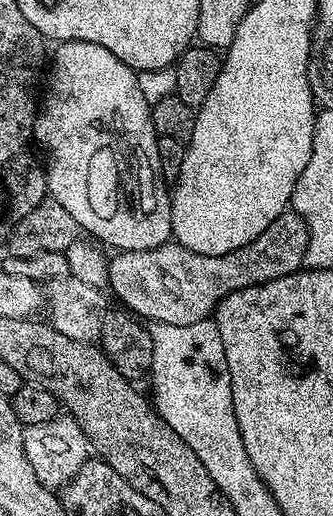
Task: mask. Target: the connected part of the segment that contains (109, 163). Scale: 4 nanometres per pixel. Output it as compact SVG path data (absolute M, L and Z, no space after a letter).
M63 41L52 50L53 66L49 69L49 86L44 86L43 100L37 110L37 116L33 118L33 139L38 146L41 145L49 152L49 165L45 169L45 184L50 198L57 200L63 205L64 210L75 219L75 223L81 231L89 232L88 236L94 242L102 246L110 245L110 250L126 253L127 251L151 251L160 245L170 244L173 237L173 224L171 223L171 200L170 190L159 171L159 151L157 150L157 132L153 129L153 120L149 114L151 103L143 99L143 91L139 91L138 70L123 63L107 47L99 47L99 43L87 43L86 41Z

